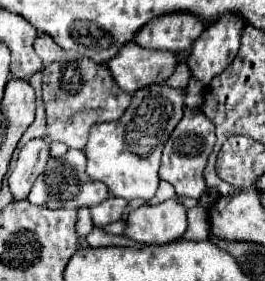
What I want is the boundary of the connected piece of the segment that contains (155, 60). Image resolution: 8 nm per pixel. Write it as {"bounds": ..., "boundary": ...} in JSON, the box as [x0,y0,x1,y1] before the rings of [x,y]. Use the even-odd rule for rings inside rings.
{"bounds":[107,42,177,94],"boundary":[[[129,42],[107,66],[119,88],[135,94],[139,88],[167,82],[177,66],[177,54],[169,50],[147,50]]]}

